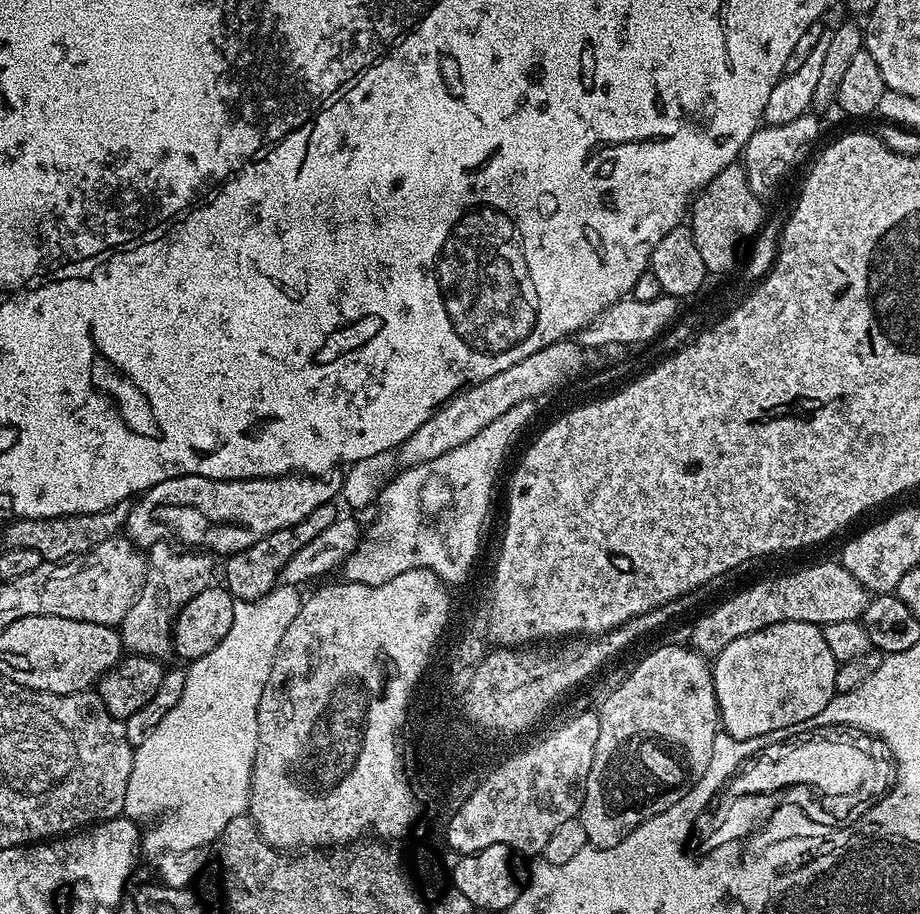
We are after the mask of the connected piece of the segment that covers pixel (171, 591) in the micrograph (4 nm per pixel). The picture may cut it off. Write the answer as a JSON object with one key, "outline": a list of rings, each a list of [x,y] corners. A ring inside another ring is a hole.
{"outline":[[[161,542],[147,549],[148,569],[144,575],[144,585],[126,618],[118,625],[120,640],[129,653],[149,656],[161,662],[173,655],[172,624],[177,614],[202,590],[213,587],[212,560],[203,556],[200,550],[177,550],[171,543]]]}

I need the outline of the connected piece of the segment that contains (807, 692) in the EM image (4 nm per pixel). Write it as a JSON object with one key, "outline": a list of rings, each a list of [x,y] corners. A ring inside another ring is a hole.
{"outline":[[[778,622],[774,626],[766,626],[762,630],[754,630],[754,634],[742,634],[742,638],[734,638],[730,646],[726,646],[719,654],[714,657],[714,663],[711,665],[712,685],[716,691],[716,704],[720,707],[720,722],[723,731],[727,732],[735,740],[745,740],[747,742],[756,742],[761,738],[771,737],[773,734],[783,733],[789,729],[794,729],[800,725],[805,725],[817,718],[823,717],[828,711],[828,703],[832,696],[837,695],[836,690],[836,669],[838,662],[834,654],[830,654],[830,646],[826,646],[826,638],[821,625],[811,624],[810,622]]]}

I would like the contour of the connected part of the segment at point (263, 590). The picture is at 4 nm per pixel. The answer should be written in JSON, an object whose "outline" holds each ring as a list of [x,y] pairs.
{"outline":[[[335,503],[318,506],[318,510],[313,510],[310,514],[310,518],[306,518],[294,526],[274,530],[274,534],[266,534],[266,538],[262,538],[262,542],[254,542],[254,546],[250,546],[246,550],[231,553],[225,559],[228,561],[224,564],[222,584],[228,589],[233,600],[260,599],[275,588],[280,580],[280,571],[284,569],[286,562],[290,562],[290,558],[294,558],[294,554],[298,554],[298,550],[302,550],[302,546],[306,546],[306,542],[318,538],[318,534],[322,534],[322,530],[326,530],[326,526],[334,526],[334,522],[338,518],[336,507]]]}

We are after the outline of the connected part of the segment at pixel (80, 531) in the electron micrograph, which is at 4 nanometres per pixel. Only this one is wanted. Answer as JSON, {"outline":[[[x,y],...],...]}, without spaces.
{"outline":[[[123,500],[101,512],[94,514],[74,514],[58,518],[12,518],[4,528],[4,548],[34,550],[44,562],[63,562],[77,556],[85,556],[94,546],[106,542],[117,535],[127,525],[132,509],[132,500]]]}

